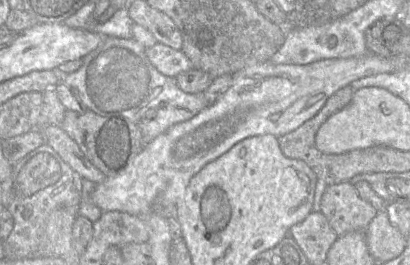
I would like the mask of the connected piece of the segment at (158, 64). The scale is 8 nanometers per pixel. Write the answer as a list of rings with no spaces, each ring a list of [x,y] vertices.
[[[157,43],[145,50],[152,65],[163,75],[176,77],[182,72],[194,69],[191,61],[181,51],[170,46]]]

